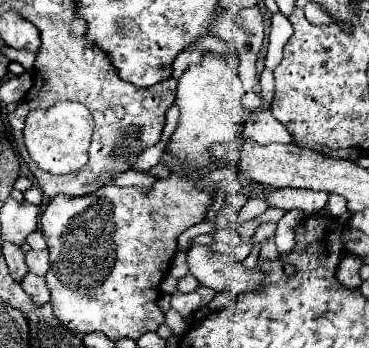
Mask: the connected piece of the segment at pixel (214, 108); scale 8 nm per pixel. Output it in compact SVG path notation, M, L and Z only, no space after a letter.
M218 53L204 55L198 65L188 67L188 71L178 81L176 105L180 107L178 129L170 137L168 153L176 155L184 169L206 167L214 161L208 153L212 143L226 143L242 131L244 109L242 109L244 89L238 73L228 73L228 63Z

